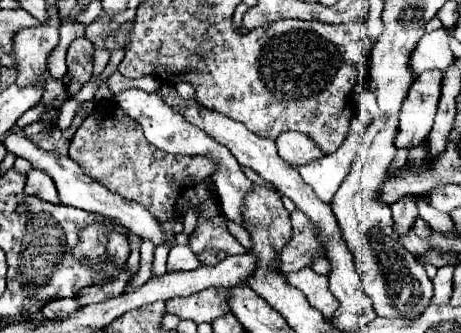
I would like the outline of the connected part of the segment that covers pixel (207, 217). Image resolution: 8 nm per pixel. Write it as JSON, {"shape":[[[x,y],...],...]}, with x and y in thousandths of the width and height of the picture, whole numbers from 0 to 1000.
{"shape":[[[213,306],[208,324],[182,348],[148,456],[191,529],[278,601],[308,607],[312,625],[351,667],[395,661],[403,631],[421,625],[430,643],[430,679],[412,715],[416,757],[430,763],[443,739],[456,739],[464,751],[490,751],[495,763],[521,763],[521,727],[512,727],[512,715],[495,697],[490,649],[477,625],[469,577],[460,577],[460,523],[473,511],[473,492],[456,468],[377,468],[338,450],[312,414],[304,372],[243,306]]]}

